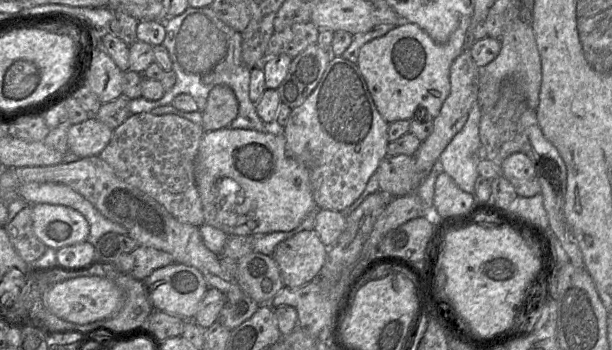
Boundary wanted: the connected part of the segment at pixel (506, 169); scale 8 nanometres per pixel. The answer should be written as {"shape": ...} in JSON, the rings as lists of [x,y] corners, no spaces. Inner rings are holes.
{"shape":[[[524,153],[509,155],[501,164],[501,175],[512,184],[518,196],[532,197],[541,193],[534,165]]]}

